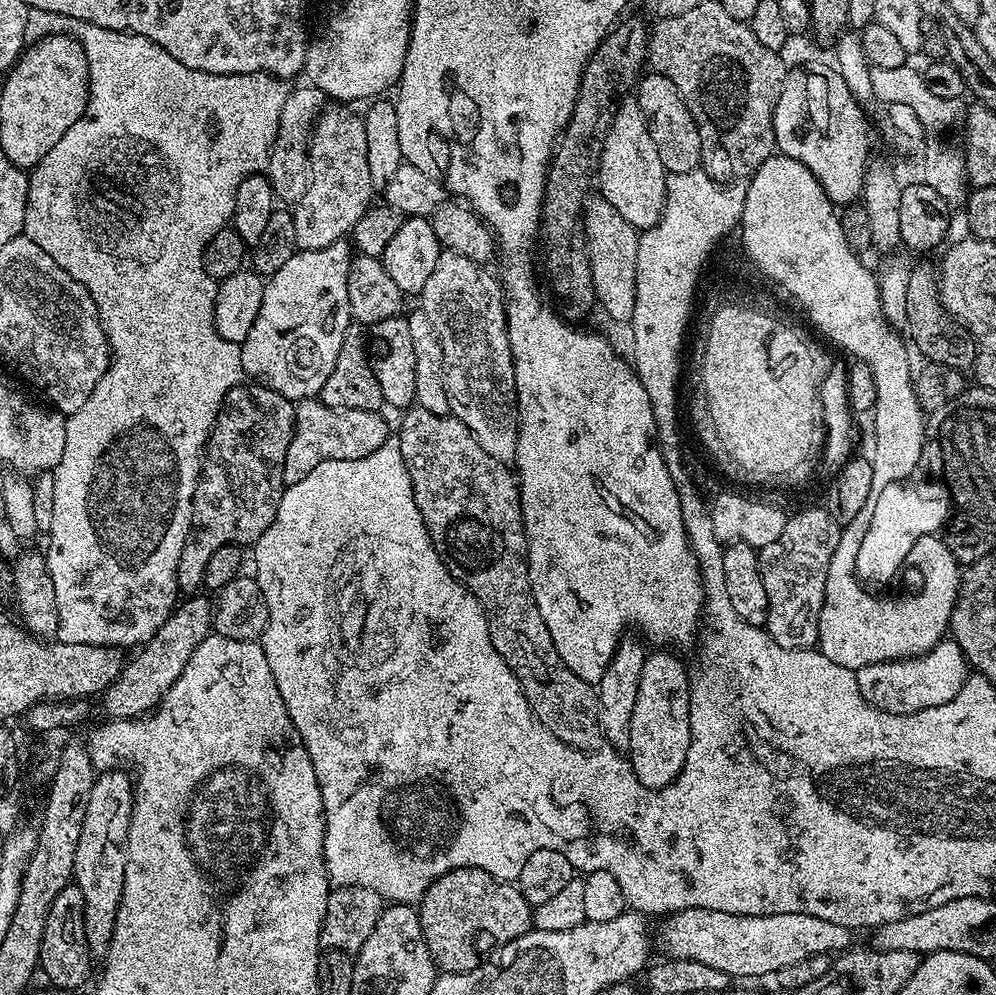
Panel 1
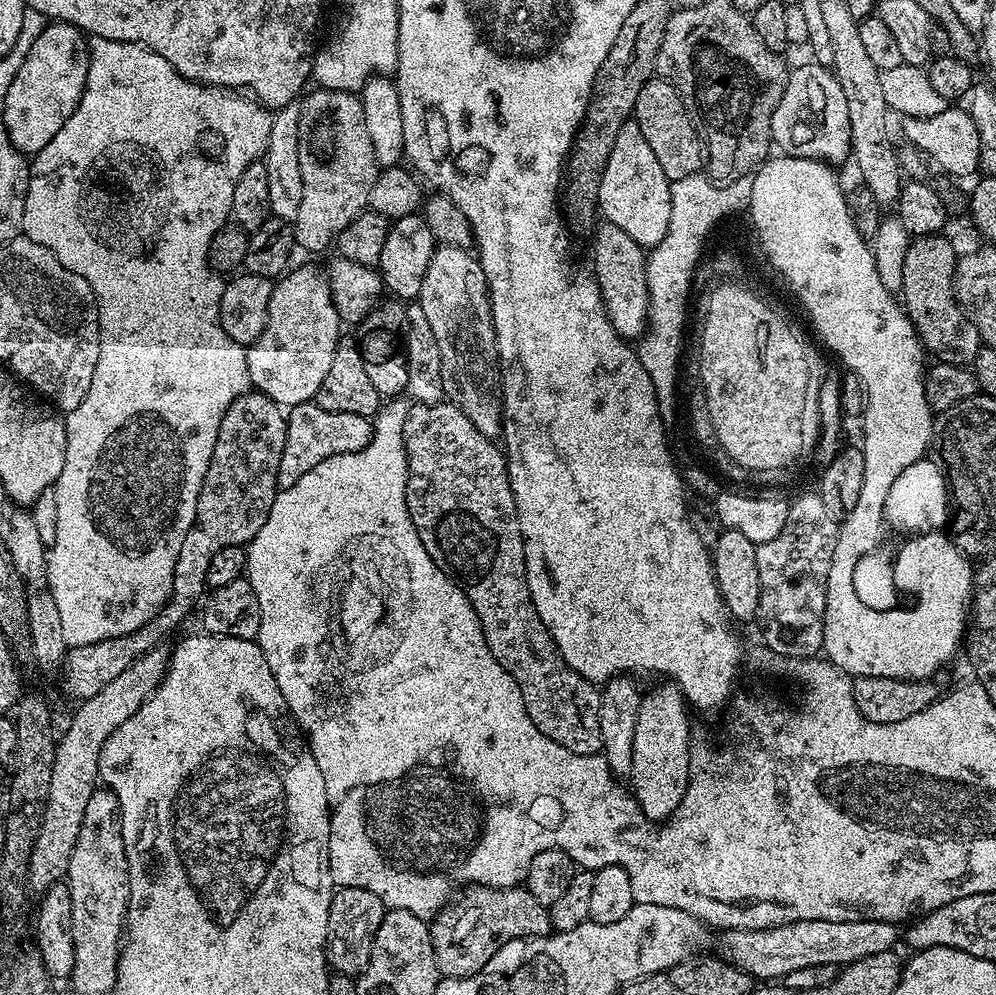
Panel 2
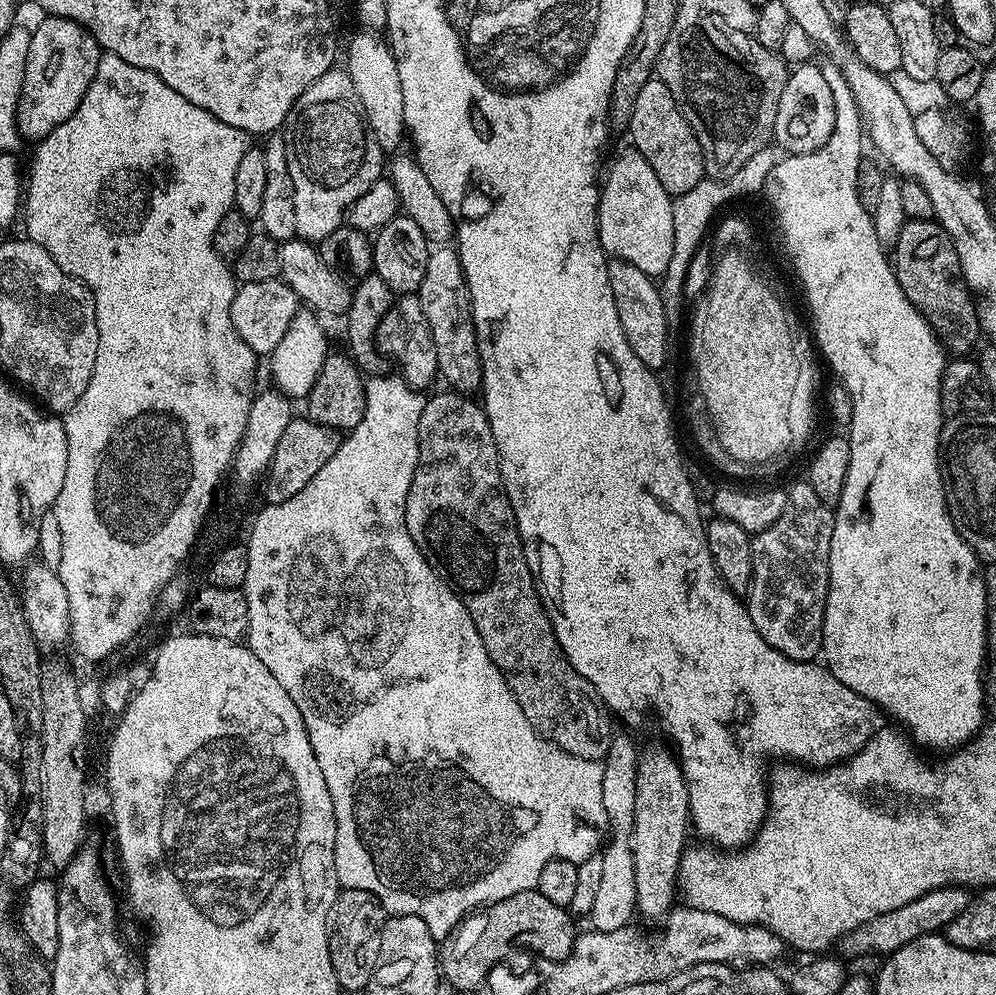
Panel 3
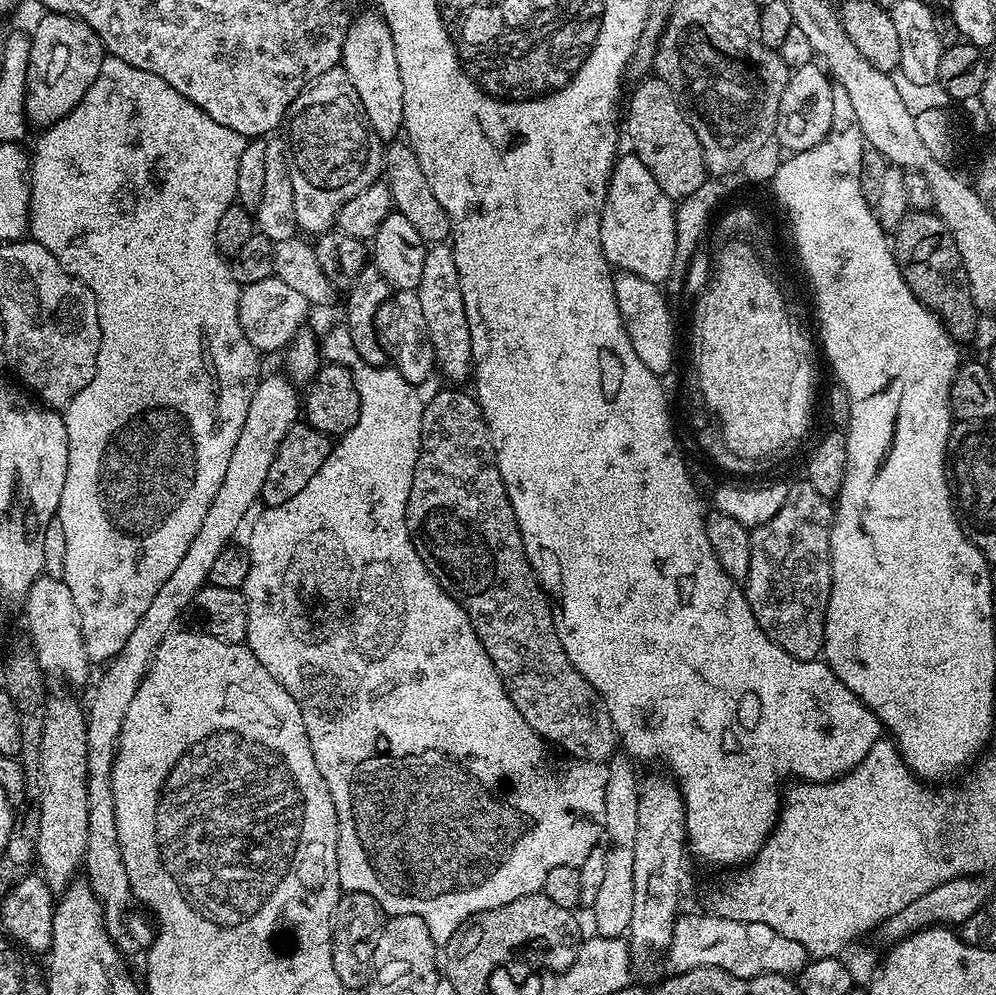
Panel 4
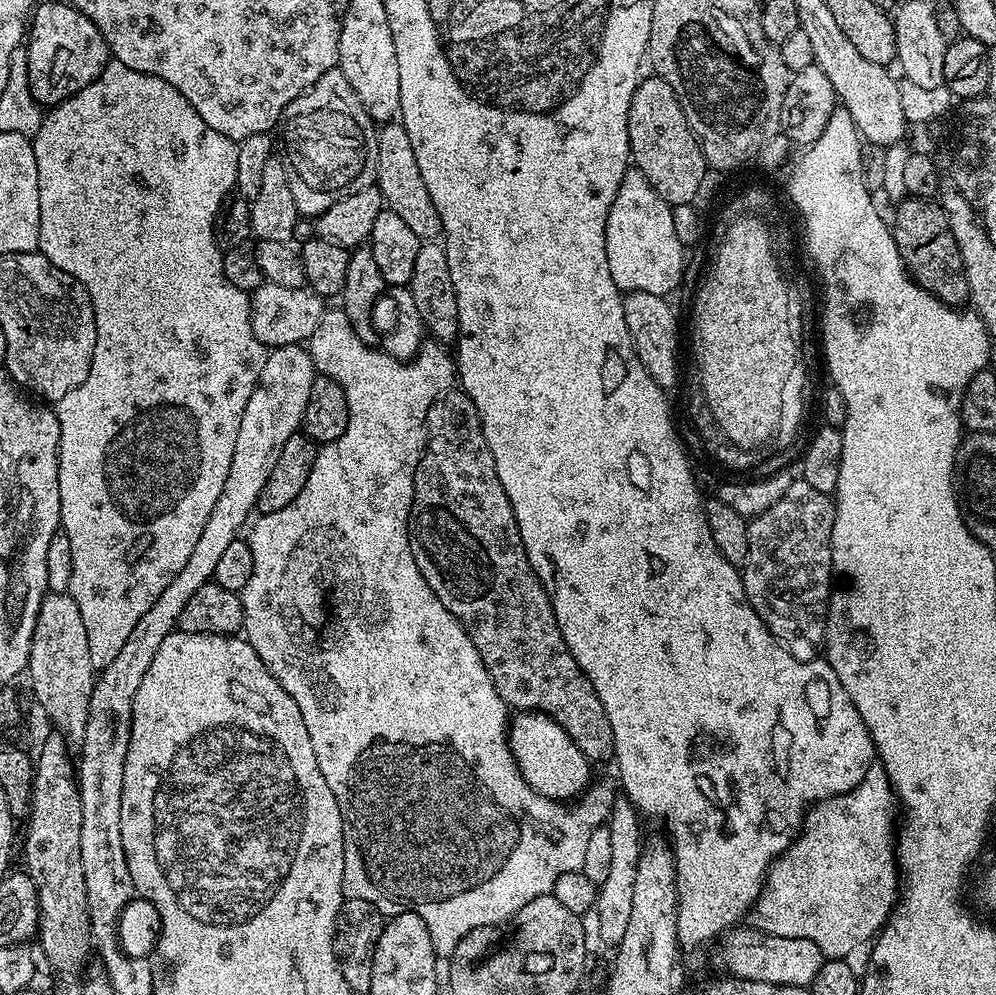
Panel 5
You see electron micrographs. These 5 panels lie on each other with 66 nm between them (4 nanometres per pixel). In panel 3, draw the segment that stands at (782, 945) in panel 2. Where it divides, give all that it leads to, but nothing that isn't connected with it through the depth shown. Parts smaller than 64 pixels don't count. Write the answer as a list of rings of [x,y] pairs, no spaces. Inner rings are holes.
[[[958,886],[927,892],[922,898],[906,902],[906,906],[898,906],[898,910],[878,914],[878,918],[870,918],[870,922],[862,922],[858,927],[840,936],[839,955],[849,961],[856,960],[859,956],[891,957],[892,953],[912,944],[919,936],[937,933],[967,907],[969,899],[969,893]]]

